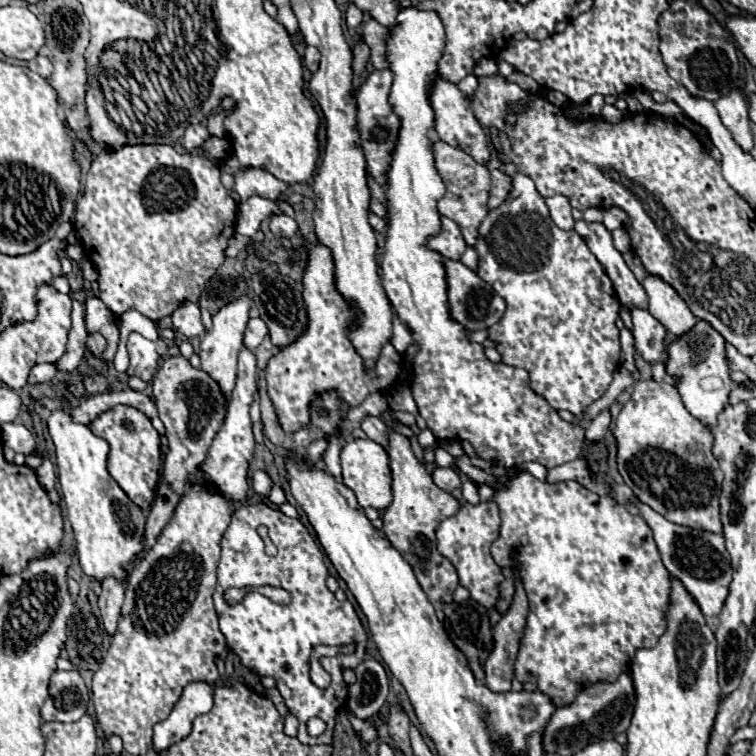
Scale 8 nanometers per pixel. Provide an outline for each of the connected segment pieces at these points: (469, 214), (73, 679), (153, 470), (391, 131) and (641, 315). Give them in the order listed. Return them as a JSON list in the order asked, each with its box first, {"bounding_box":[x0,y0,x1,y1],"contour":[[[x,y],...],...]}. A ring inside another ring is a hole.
[{"bounding_box":[432,140,490,246],"contour":[[[442,140],[432,142],[432,152],[434,152],[434,164],[436,170],[446,186],[446,194],[438,200],[438,212],[450,220],[454,220],[468,246],[476,246],[478,240],[478,226],[488,214],[488,190],[490,190],[490,170],[488,164],[476,162],[472,156],[468,156],[464,150],[454,148]]]},{"bounding_box":[40,670,88,722],"contour":[[[56,670],[50,676],[48,700],[44,702],[40,714],[44,722],[76,722],[86,714],[88,706],[88,688],[82,676],[76,670]]]},{"bounding_box":[88,404,162,510],"contour":[[[118,404],[114,408],[110,408],[108,412],[100,414],[92,424],[88,424],[88,428],[110,444],[110,452],[108,452],[110,476],[118,482],[118,486],[126,492],[126,496],[134,504],[138,504],[142,510],[148,510],[154,500],[154,494],[156,494],[156,486],[158,486],[158,478],[160,478],[160,464],[162,464],[160,436],[154,430],[150,418],[132,406]],[[124,420],[130,420],[130,428],[122,426]]]},{"bounding_box":[358,68,400,178],"contour":[[[384,68],[384,70],[374,70],[366,82],[362,84],[362,90],[358,92],[358,126],[360,126],[360,142],[362,142],[362,150],[364,150],[364,158],[366,158],[366,168],[374,178],[380,178],[382,174],[386,174],[396,142],[398,142],[398,132],[400,132],[400,116],[392,110],[390,102],[388,102],[388,94],[390,94],[390,86],[392,86],[392,70]]]},{"bounding_box":[632,308,668,362],"contour":[[[632,308],[632,334],[636,338],[636,348],[646,362],[656,362],[664,350],[664,338],[668,330],[644,308]]]}]

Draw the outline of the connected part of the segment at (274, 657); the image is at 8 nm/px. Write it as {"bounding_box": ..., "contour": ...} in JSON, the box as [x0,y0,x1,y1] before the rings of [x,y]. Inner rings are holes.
{"bounding_box":[214,504,366,744],"contour":[[[250,504],[250,506],[240,506],[234,514],[232,514],[232,524],[228,526],[222,542],[222,556],[220,556],[220,564],[218,564],[218,588],[214,592],[214,606],[216,606],[216,614],[220,620],[220,630],[226,636],[226,644],[240,656],[242,664],[252,668],[254,672],[258,672],[260,676],[272,676],[276,680],[276,688],[282,694],[288,710],[300,720],[300,728],[298,728],[298,740],[304,744],[332,744],[332,730],[334,730],[334,716],[338,712],[338,708],[344,704],[346,700],[346,682],[342,678],[342,668],[356,668],[358,662],[362,662],[364,652],[366,652],[366,630],[354,610],[354,606],[350,602],[338,602],[334,598],[334,594],[326,588],[326,576],[328,576],[328,568],[324,564],[324,554],[320,552],[320,548],[316,546],[314,538],[310,536],[310,532],[306,530],[306,526],[300,520],[288,518],[284,516],[280,510],[270,508],[266,504]],[[258,526],[266,526],[268,528],[268,538],[274,542],[274,546],[278,548],[276,556],[266,556],[264,552],[264,540],[258,534]],[[250,584],[254,586],[262,586],[262,584],[274,584],[280,588],[286,588],[292,594],[292,602],[288,606],[278,606],[272,600],[268,600],[266,596],[258,594],[258,592],[248,592],[240,602],[236,604],[228,604],[224,600],[224,592],[228,588],[250,588]],[[316,644],[324,644],[324,646],[342,646],[342,644],[356,644],[356,650],[352,654],[338,654],[334,658],[320,658],[324,670],[332,676],[332,684],[328,688],[318,688],[312,684],[308,670],[310,670],[310,652]],[[310,718],[322,718],[326,722],[326,730],[322,736],[314,738],[306,732],[306,722]]]}

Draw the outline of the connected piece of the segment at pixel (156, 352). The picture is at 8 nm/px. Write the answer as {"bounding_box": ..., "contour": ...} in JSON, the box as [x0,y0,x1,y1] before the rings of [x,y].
{"bounding_box":[126,332,168,382],"contour":[[[130,332],[126,348],[128,348],[128,356],[130,356],[130,366],[128,366],[126,374],[138,376],[146,382],[150,382],[154,378],[154,374],[158,370],[158,362],[168,352],[168,346],[162,338],[146,340],[138,332]]]}

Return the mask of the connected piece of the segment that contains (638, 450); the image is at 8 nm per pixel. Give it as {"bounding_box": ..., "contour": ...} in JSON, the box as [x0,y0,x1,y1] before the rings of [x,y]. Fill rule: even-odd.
{"bounding_box":[612,380,722,534],"contour":[[[638,380],[634,384],[634,392],[630,400],[620,410],[616,418],[616,428],[612,432],[614,432],[616,448],[618,448],[616,452],[618,472],[644,504],[648,504],[652,510],[656,510],[658,514],[662,514],[666,520],[674,524],[722,534],[720,504],[718,504],[718,490],[722,486],[722,470],[716,458],[712,456],[714,440],[710,430],[688,414],[688,410],[684,408],[672,384],[654,382],[654,380]]]}

